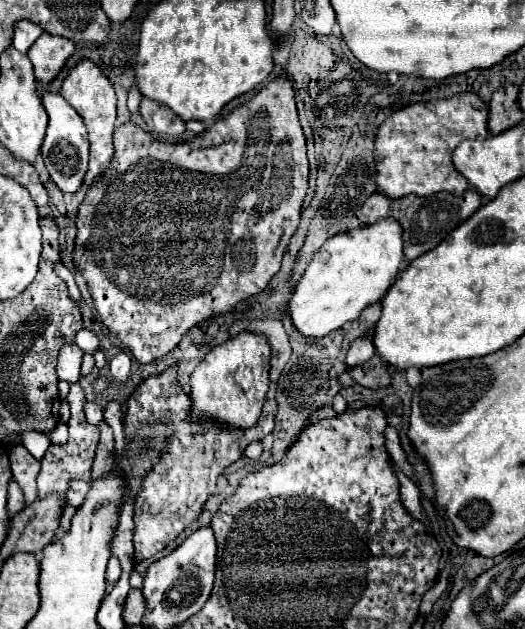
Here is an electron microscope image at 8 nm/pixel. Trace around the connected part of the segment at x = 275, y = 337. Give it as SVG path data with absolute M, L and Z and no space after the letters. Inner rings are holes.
M259 318L259 320L236 320L229 327L229 334L237 335L239 332L265 332L269 336L269 344L273 350L271 356L271 382L277 384L281 370L285 368L289 356L291 356L291 346L289 346L289 338L287 332L283 328L283 324L279 320L271 320L271 318Z

